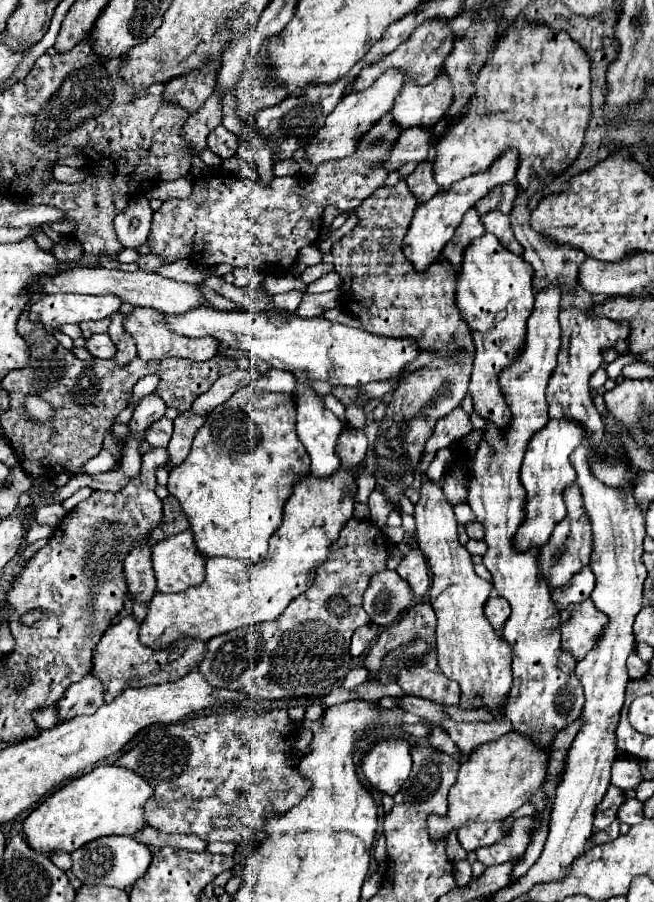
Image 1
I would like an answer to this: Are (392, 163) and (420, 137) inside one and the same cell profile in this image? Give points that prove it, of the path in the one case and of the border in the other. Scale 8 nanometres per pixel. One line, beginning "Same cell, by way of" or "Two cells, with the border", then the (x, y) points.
Same cell, by way of (396, 156)

